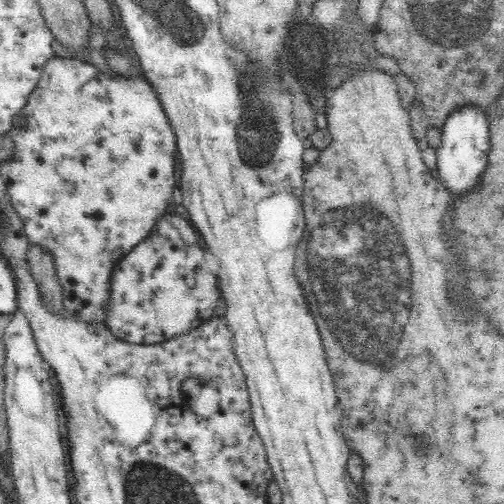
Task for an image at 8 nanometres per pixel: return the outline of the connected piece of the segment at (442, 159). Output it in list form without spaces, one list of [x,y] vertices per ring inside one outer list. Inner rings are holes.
[[[464,105],[454,110],[441,126],[440,147],[437,148],[437,169],[442,185],[450,194],[461,195],[480,182],[486,168],[490,131],[486,113],[478,105]]]

